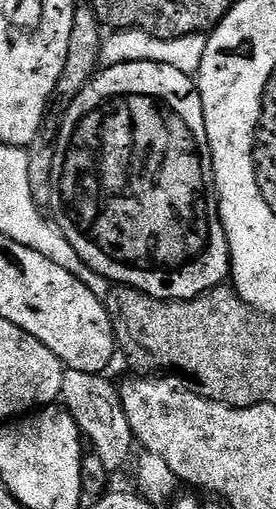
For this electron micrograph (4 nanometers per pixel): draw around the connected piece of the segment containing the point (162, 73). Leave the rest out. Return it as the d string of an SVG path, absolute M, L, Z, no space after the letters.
M127 62L119 66L111 66L110 68L102 67L97 75L89 81L88 86L76 96L73 104L67 110L65 121L61 127L61 133L57 139L57 153L55 154L55 166L51 174L51 216L55 221L61 233L67 238L67 242L71 242L71 246L75 246L75 251L79 253L79 258L83 258L83 262L87 262L87 266L91 266L91 270L95 270L100 276L107 277L110 282L117 286L126 288L138 288L141 292L146 292L149 296L154 296L160 300L190 300L199 294L203 294L212 288L220 288L230 279L231 265L229 263L229 243L225 237L225 231L221 225L221 215L217 213L217 190L213 186L213 153L211 145L207 138L207 126L203 118L203 102L201 95L197 89L197 81L192 75L175 70L172 66L163 66L155 62Z

